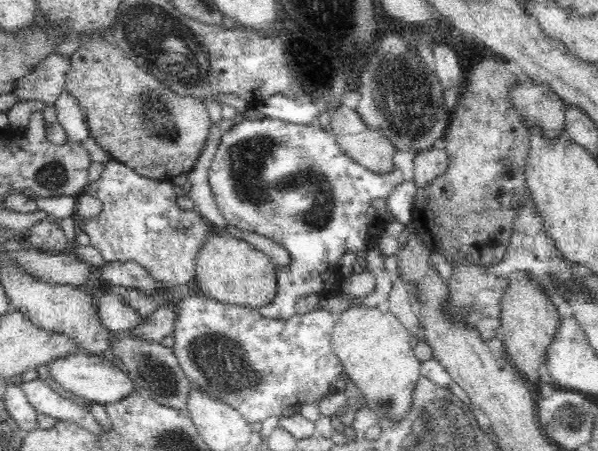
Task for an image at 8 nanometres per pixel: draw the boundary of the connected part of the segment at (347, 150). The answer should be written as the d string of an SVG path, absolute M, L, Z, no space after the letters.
M348 90L348 92L342 97L341 102L338 102L338 108L336 113L331 117L330 126L332 127L332 135L340 144L339 147L342 152L349 156L354 162L363 166L370 172L376 174L388 174L392 172L394 168L394 155L397 153L396 147L392 144L392 141L388 139L386 134L378 129L372 129L362 121L358 114L358 107L360 102L360 95L355 93L354 90Z

